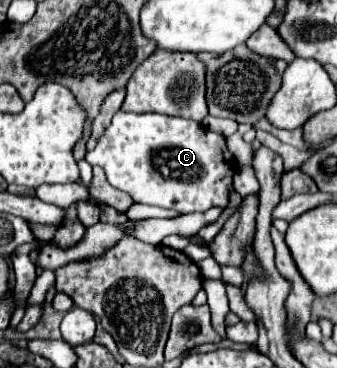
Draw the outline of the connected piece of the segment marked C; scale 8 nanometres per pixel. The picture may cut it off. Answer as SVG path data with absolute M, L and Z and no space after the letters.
M117 111L111 125L103 131L97 141L97 147L87 153L87 161L91 165L103 167L107 181L133 197L135 203L157 205L165 209L175 209L179 213L207 211L211 207L225 209L229 205L229 195L233 191L233 175L235 175L235 157L227 149L225 137L209 131L197 121L189 121L185 117L169 117L159 113L125 113Z

